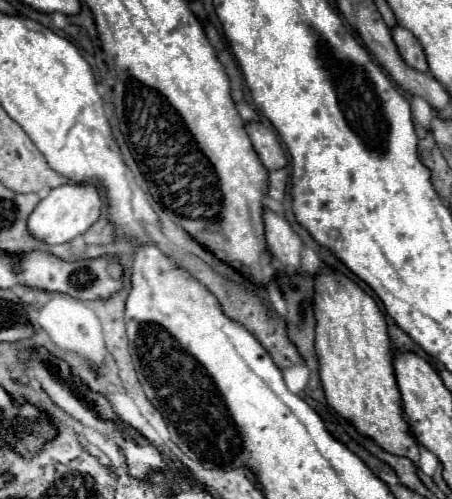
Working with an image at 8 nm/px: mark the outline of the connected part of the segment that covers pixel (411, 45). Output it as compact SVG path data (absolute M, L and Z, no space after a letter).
M404 27L392 29L392 37L394 37L394 43L396 43L398 53L404 59L404 63L416 71L428 73L428 63L426 63L426 57L424 57L424 51L422 51L422 45L418 43L418 39Z

